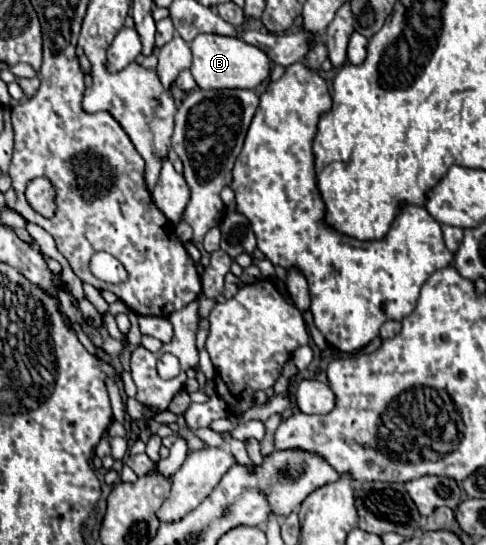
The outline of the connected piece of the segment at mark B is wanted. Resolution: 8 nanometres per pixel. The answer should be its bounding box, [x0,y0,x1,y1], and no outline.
[190,34,270,90]

